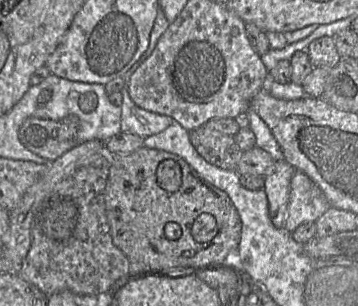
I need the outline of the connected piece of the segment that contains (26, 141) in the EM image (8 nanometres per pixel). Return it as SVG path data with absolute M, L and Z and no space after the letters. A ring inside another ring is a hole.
M76 115L59 121L28 117L21 124L19 139L28 150L54 161L78 144L79 125Z

